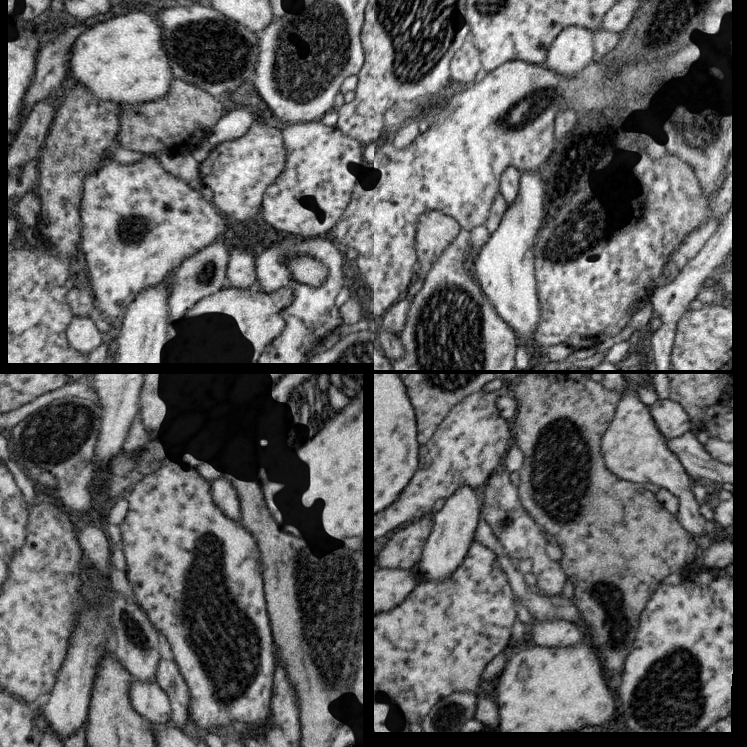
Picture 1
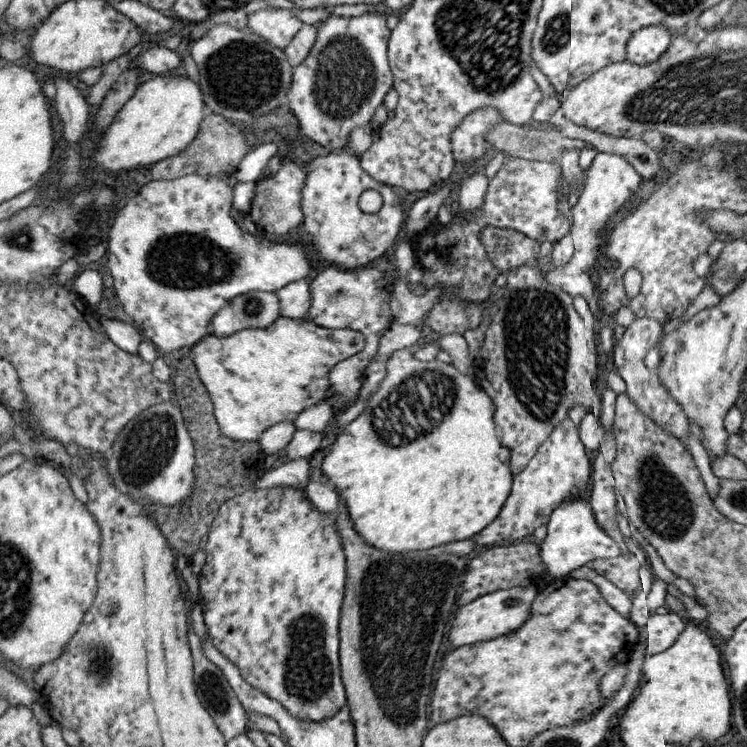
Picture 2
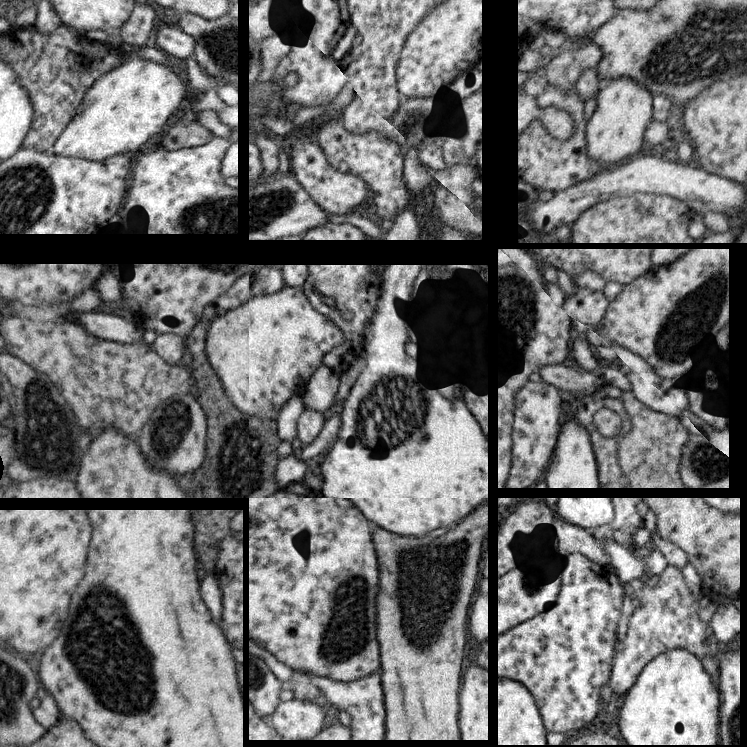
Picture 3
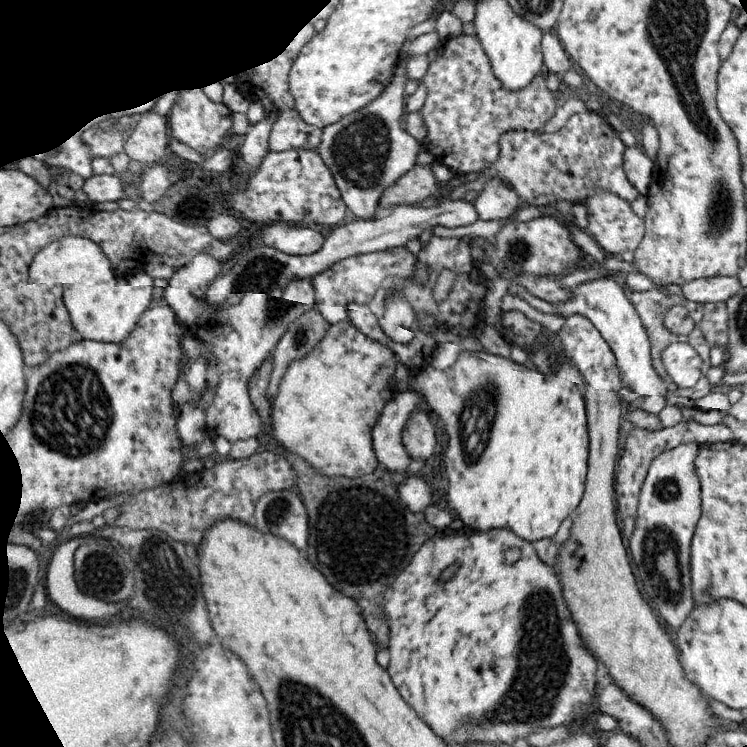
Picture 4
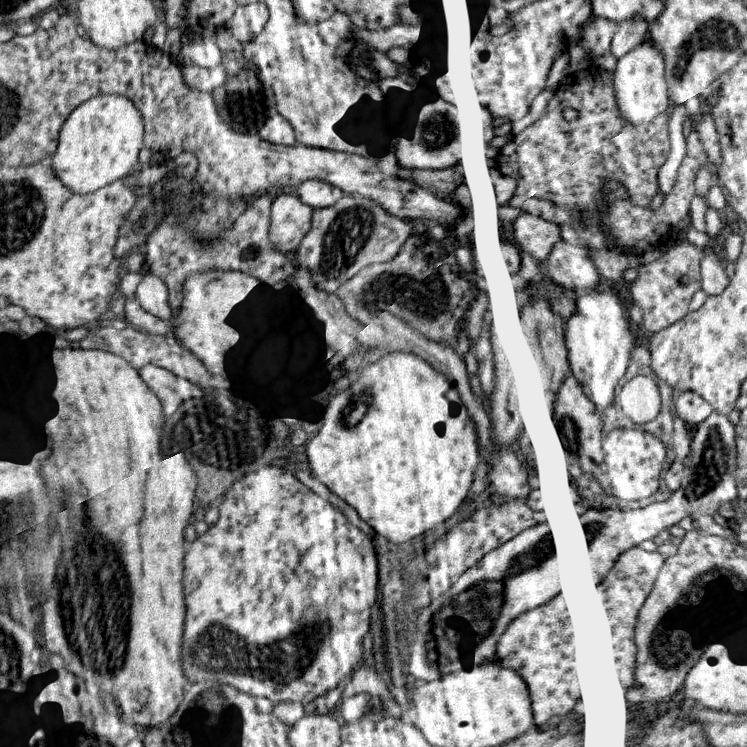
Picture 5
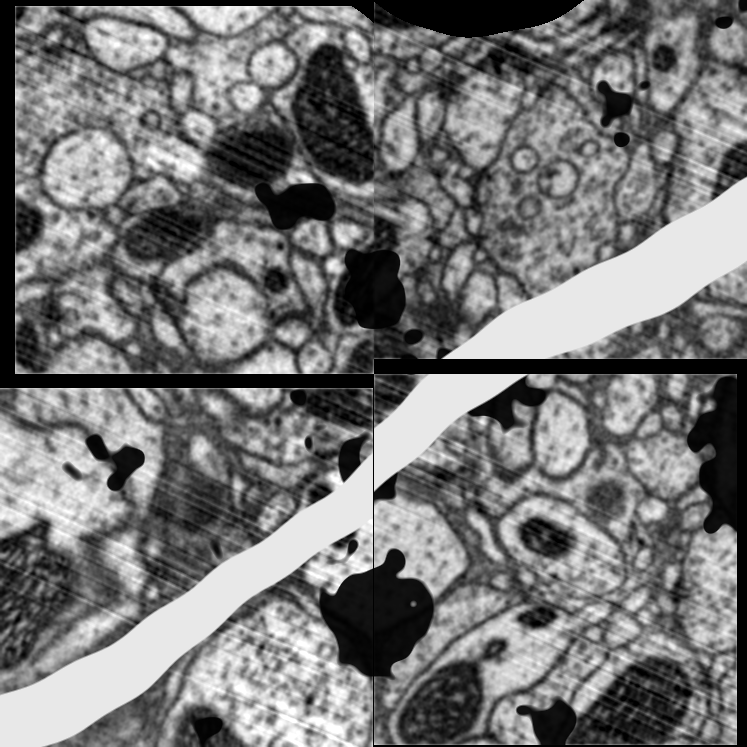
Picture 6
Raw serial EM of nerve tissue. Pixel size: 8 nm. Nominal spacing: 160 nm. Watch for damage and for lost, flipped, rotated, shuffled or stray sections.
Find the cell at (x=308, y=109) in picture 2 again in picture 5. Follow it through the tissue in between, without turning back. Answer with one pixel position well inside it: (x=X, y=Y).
(x=314, y=6)

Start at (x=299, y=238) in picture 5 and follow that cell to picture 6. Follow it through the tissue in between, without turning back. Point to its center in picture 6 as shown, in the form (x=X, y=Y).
(x=313, y=235)

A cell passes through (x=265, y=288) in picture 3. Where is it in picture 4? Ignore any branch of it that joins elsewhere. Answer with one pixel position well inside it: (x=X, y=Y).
(x=311, y=328)

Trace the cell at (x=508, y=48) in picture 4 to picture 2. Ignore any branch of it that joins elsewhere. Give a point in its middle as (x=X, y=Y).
(x=610, y=182)

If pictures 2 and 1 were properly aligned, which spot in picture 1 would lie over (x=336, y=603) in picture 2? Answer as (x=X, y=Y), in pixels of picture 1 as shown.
(x=266, y=586)

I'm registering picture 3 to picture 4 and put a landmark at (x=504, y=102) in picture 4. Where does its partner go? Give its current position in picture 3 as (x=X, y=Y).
(x=594, y=140)

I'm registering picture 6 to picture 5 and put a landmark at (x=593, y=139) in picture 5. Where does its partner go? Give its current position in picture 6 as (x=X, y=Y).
(x=561, y=169)

